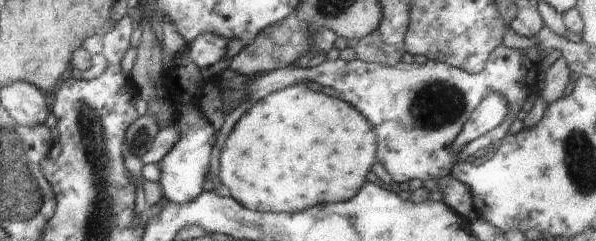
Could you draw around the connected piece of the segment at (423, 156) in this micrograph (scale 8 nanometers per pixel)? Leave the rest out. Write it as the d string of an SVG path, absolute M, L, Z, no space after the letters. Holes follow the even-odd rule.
M501 44L491 52L486 60L485 68L478 73L468 73L439 61L428 61L422 65L413 63L395 67L379 63L369 64L367 61L361 61L357 58L352 61L327 60L317 66L306 68L291 64L269 71L267 74L263 74L263 76L255 78L251 82L249 81L246 85L247 90L249 89L249 95L244 100L255 99L257 101L279 89L299 83L307 84L309 81L317 82L317 84L327 86L327 88L335 88L339 93L339 98L354 106L371 123L373 128L377 128L375 130L377 136L377 158L375 160L383 164L396 186L399 183L413 180L413 178L422 181L440 181L450 174L452 166L459 159L475 158L495 149L507 134L509 126L517 119L517 114L519 114L527 97L537 90L536 84L539 78L538 66L533 61L525 57L521 51L504 47ZM489 93L499 93L503 98L506 98L508 111L505 118L493 130L476 138L474 142L466 144L459 153L455 153L452 142L456 139L470 114Z

